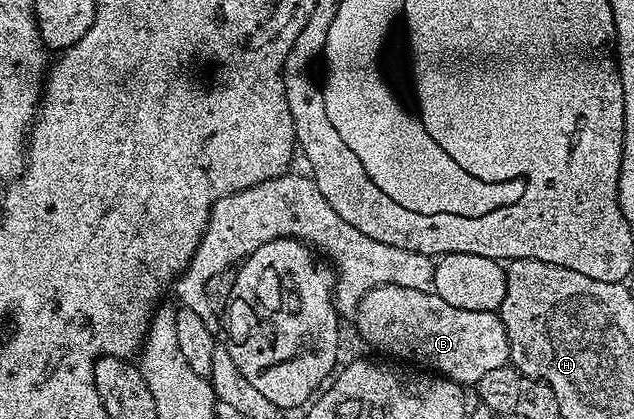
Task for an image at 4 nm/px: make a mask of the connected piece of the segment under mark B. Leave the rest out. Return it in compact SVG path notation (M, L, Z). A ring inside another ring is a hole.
M379 286L373 288L357 303L355 313L357 332L377 352L385 356L394 356L397 360L406 360L406 365L420 366L430 373L445 376L462 386L473 386L483 374L509 364L509 343L507 332L503 330L500 315L497 312L483 310L459 310L451 302L443 302L436 292L411 290L407 286Z

